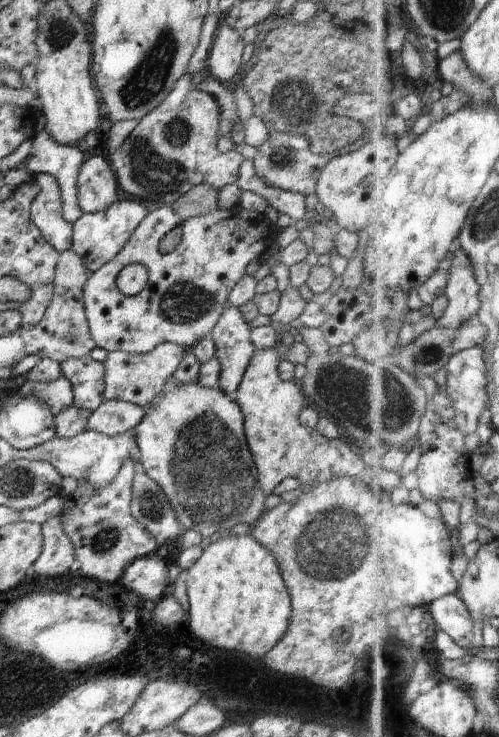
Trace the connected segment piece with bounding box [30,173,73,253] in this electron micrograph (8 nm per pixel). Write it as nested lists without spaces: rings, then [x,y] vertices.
[[[37,173],[33,175],[34,182],[38,183],[40,192],[31,204],[31,219],[38,227],[42,236],[59,252],[68,251],[71,248],[73,237],[73,224],[66,222],[62,216],[61,192],[56,179],[48,173]]]

